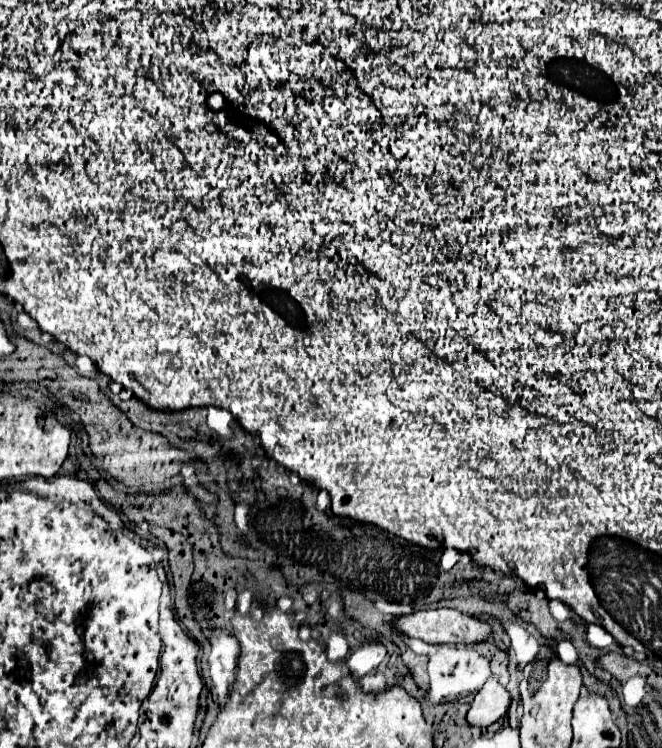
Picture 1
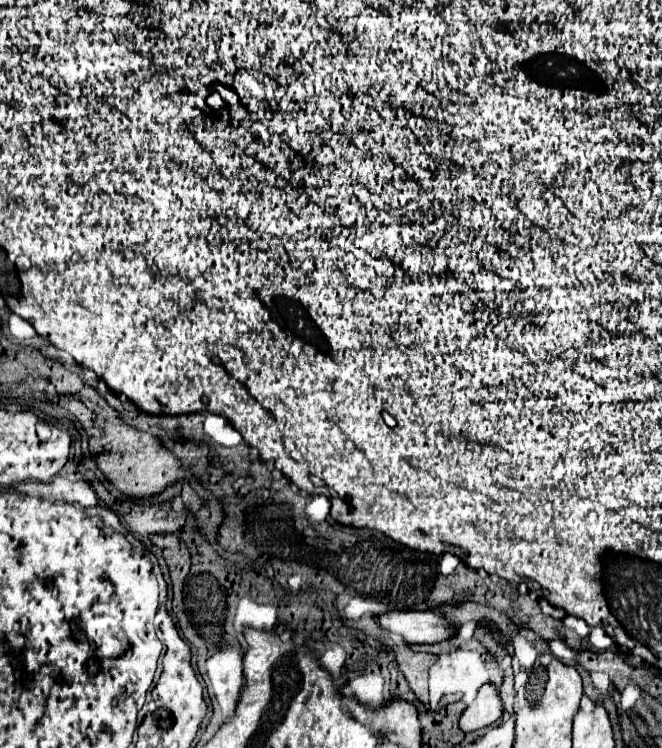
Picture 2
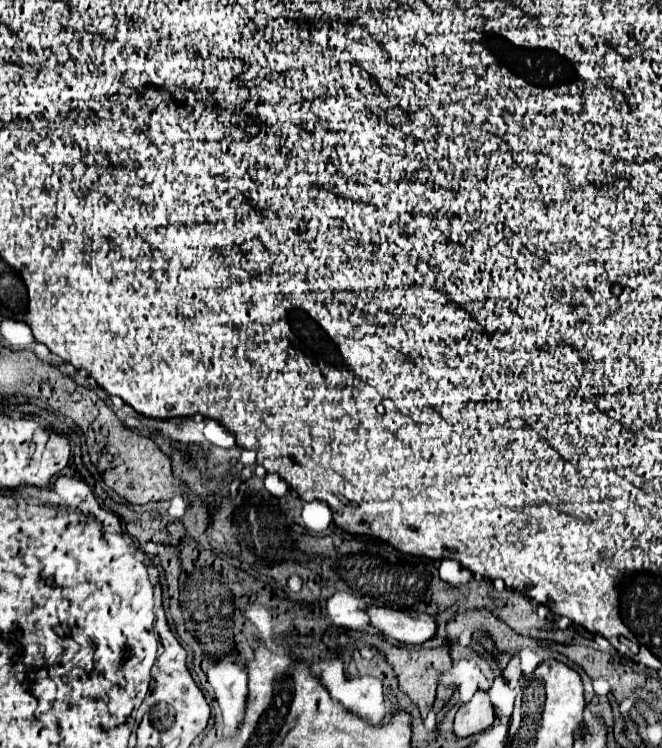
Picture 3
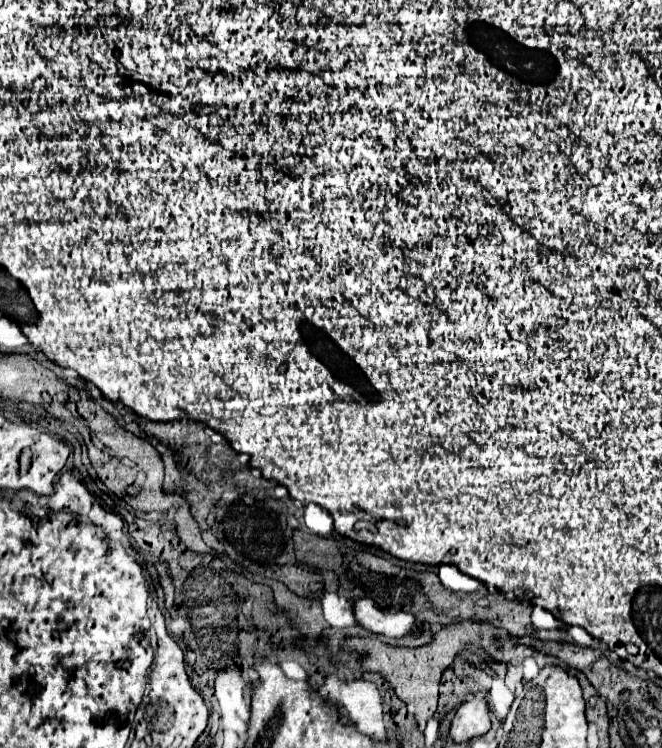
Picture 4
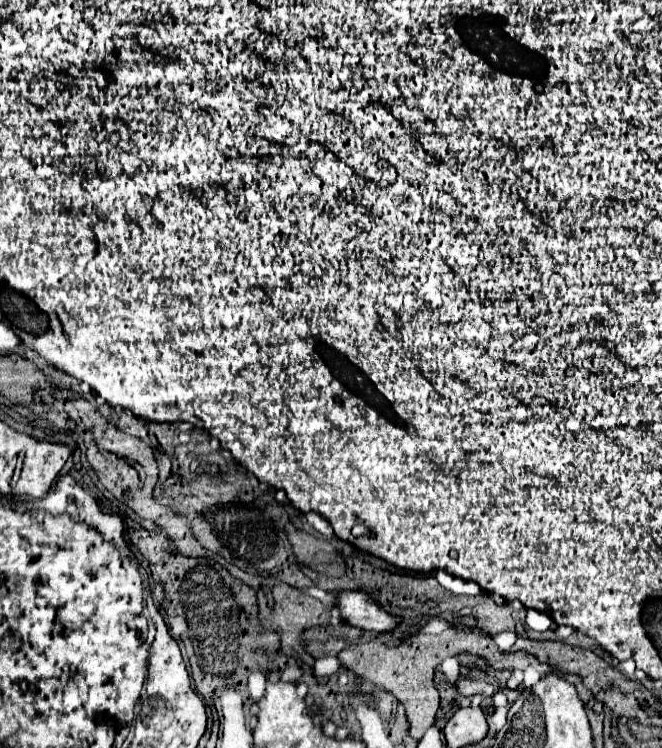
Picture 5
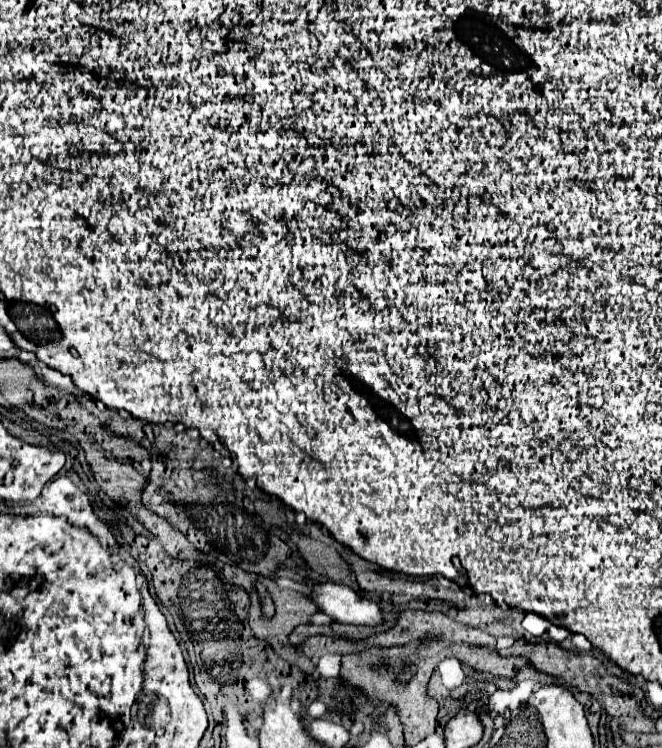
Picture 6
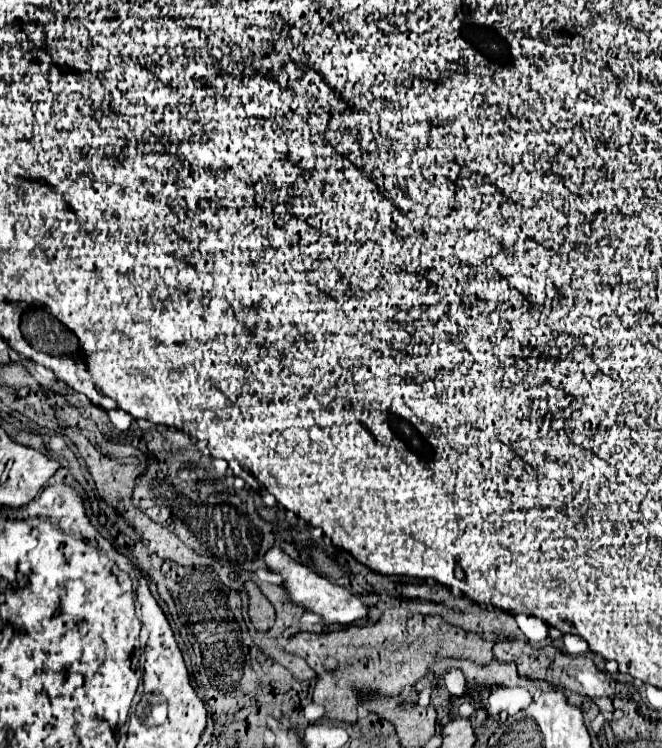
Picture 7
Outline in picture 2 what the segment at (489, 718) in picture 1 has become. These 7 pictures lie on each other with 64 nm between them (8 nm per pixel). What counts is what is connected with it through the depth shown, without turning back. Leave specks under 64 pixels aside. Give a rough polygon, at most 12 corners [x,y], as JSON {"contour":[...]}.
{"contour":[[494,686],[480,688],[462,712],[462,732],[494,724],[502,714]]}

